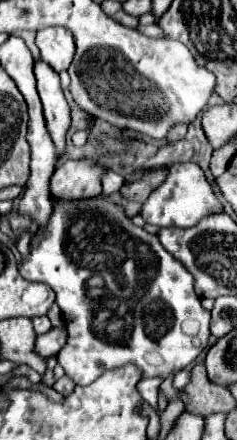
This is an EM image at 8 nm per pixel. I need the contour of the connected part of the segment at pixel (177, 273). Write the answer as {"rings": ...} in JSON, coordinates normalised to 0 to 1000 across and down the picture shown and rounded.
{"rings":[[[401,445],[401,450],[367,450],[367,455],[232,455],[224,482],[207,491],[198,514],[156,523],[156,532],[131,541],[131,555],[122,555],[122,582],[89,586],[89,595],[80,595],[80,623],[105,636],[122,636],[122,641],[181,641],[181,645],[207,645],[232,659],[241,691],[249,691],[249,700],[266,709],[274,745],[291,755],[283,782],[241,805],[241,818],[274,836],[274,850],[316,873],[376,873],[376,868],[409,864],[443,841],[502,836],[519,827],[570,827],[570,832],[586,832],[603,841],[612,859],[637,859],[637,855],[688,855],[688,859],[705,859],[722,845],[797,832],[848,805],[848,795],[882,777],[882,727],[890,727],[890,714],[848,695],[848,682],[840,682],[840,673],[814,659],[814,627],[781,614],[781,605],[755,591],[738,591],[679,559],[679,550],[671,550],[662,536],[646,536],[620,523],[570,514],[553,505],[553,495],[527,486],[527,473],[502,468],[502,464],[485,464],[485,459],[460,459],[443,445]]]}

